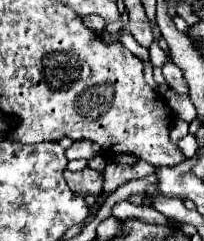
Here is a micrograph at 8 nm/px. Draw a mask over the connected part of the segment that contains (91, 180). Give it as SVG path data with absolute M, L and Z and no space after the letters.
M90 167L82 169L82 171L64 171L64 179L68 183L68 187L82 195L82 197L88 197L88 195L98 195L102 191L102 175Z

